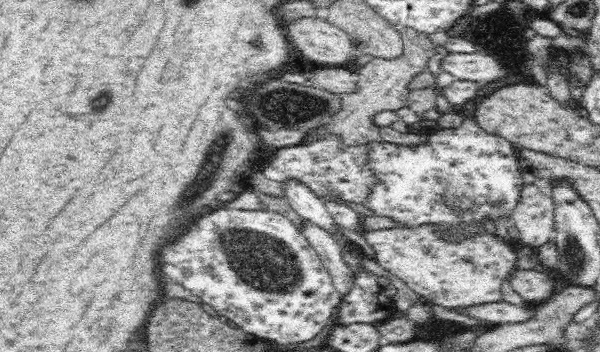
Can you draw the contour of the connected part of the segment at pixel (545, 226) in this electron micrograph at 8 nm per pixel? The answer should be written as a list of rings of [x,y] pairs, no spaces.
[[[522,184],[518,201],[508,215],[512,227],[520,232],[520,241],[535,250],[553,238],[554,204],[551,197],[535,184]]]

